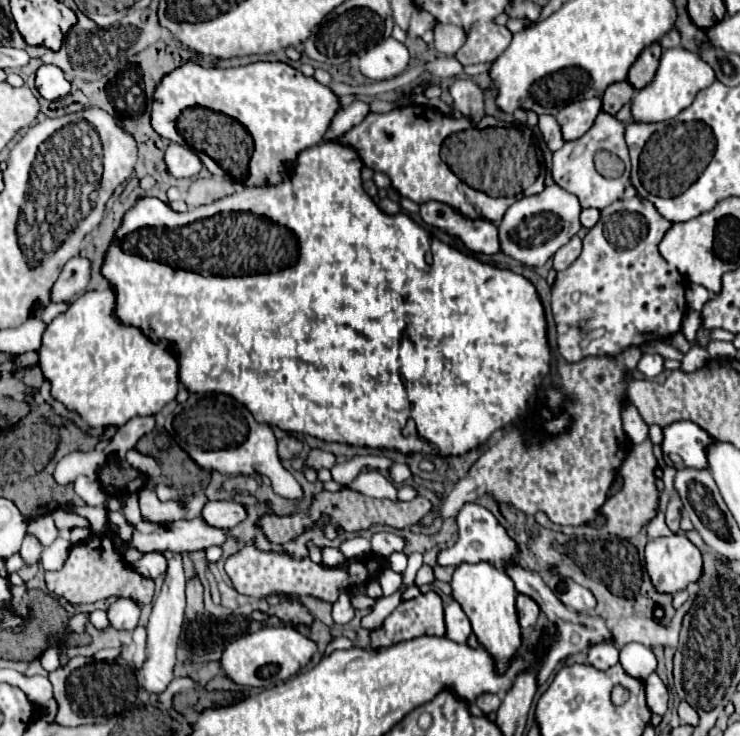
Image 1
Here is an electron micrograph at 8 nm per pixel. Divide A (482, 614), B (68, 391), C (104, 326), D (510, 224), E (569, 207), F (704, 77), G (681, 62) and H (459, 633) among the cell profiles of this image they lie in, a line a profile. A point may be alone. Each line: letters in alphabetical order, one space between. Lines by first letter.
A
B C
D E
F G
H

